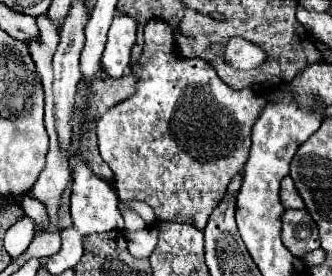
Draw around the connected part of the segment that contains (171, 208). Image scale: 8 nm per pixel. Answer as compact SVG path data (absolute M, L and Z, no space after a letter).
M152 19L146 27L144 27L144 53L140 57L140 61L136 65L132 65L132 71L140 77L138 81L138 89L136 93L114 105L112 109L108 109L100 119L98 119L98 147L100 147L100 155L102 159L108 163L108 167L114 171L114 189L118 193L118 197L122 201L144 201L148 203L154 213L156 213L156 219L158 221L176 221L176 223L188 223L188 225L194 225L196 229L204 229L206 227L206 221L208 221L208 215L212 213L212 209L222 201L224 193L226 193L226 187L230 183L230 179L236 175L236 173L242 173L244 171L244 163L246 163L246 157L248 157L248 151L250 151L250 129L254 125L254 121L258 119L262 107L264 107L264 97L256 95L254 91L250 89L232 89L228 87L218 75L216 71L204 61L204 59L182 59L176 55L174 51L174 35L170 33L172 27L168 23L164 23L162 19Z

